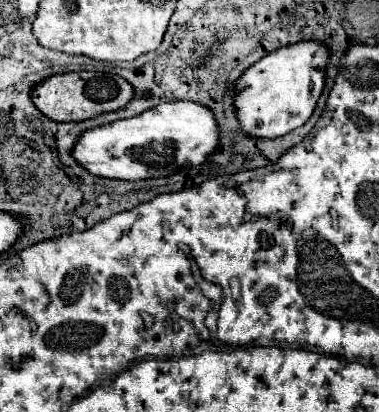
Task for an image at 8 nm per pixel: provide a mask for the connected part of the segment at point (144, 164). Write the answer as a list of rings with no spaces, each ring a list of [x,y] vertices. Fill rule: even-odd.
[[[170,101],[136,117],[82,133],[74,147],[74,159],[92,175],[140,181],[164,177],[182,167],[198,167],[218,149],[218,145],[220,127],[210,107],[196,101]]]

